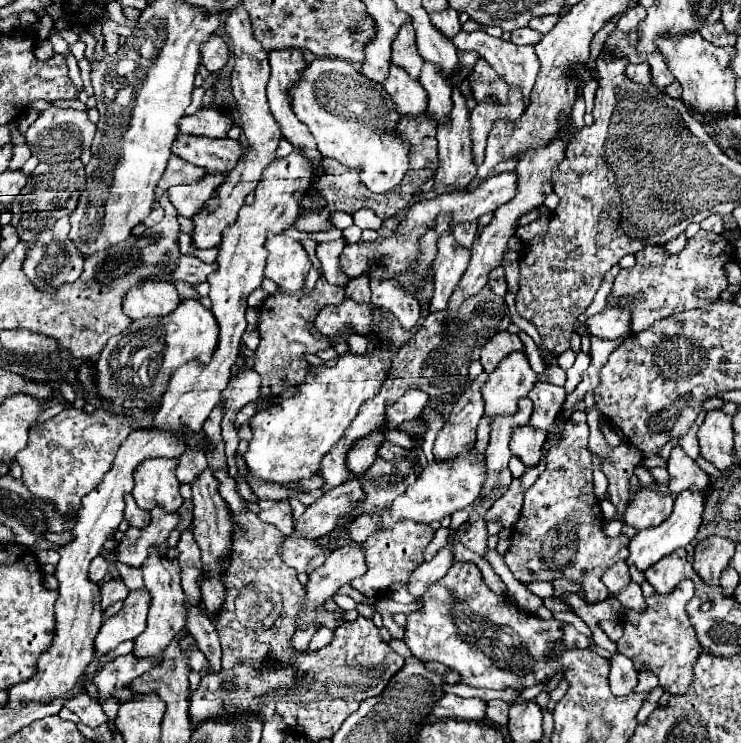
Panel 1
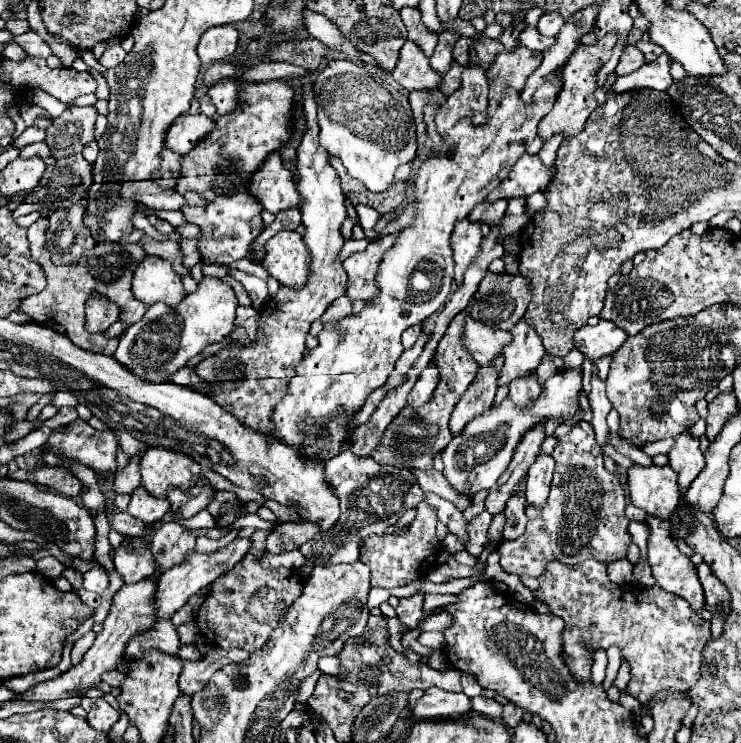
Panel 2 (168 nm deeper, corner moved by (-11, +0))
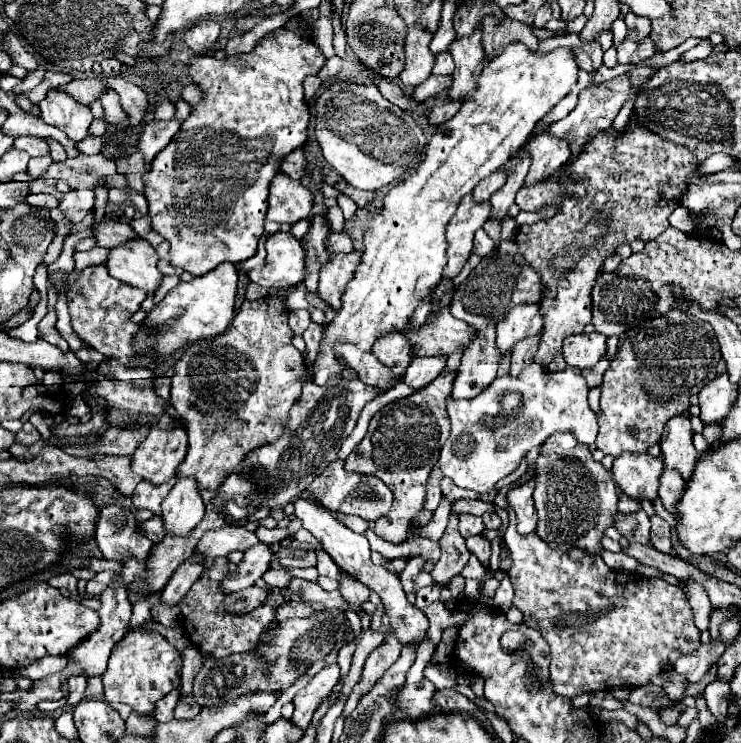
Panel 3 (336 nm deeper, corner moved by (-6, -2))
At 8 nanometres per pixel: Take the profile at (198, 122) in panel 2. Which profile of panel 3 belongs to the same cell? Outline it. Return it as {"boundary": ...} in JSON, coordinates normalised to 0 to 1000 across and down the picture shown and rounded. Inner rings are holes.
{"boundary":[[[206,162],[196,167],[193,178],[188,180],[185,199],[196,207],[196,221],[204,221],[204,215],[233,188],[236,178],[242,178],[244,164],[242,162]]]}

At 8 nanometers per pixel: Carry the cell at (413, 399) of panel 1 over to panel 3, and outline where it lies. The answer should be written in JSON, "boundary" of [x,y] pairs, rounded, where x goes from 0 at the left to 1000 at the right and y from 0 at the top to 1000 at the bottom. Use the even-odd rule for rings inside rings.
{"boundary":[[[584,479],[584,482],[557,482],[549,501],[547,501],[547,509],[544,514],[549,520],[555,520],[557,525],[565,525],[571,520],[576,520],[601,493],[603,482],[598,479]]]}

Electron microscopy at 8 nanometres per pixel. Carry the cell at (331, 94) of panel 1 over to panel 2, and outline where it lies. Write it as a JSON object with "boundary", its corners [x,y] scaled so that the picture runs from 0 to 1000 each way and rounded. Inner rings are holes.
{"boundary":[[[445,83],[424,110],[429,140],[432,194],[445,210],[456,210],[470,234],[486,242],[497,256],[521,256],[537,223],[556,218],[564,202],[561,164],[551,129],[529,105],[510,105],[507,94],[491,94],[483,83]]]}

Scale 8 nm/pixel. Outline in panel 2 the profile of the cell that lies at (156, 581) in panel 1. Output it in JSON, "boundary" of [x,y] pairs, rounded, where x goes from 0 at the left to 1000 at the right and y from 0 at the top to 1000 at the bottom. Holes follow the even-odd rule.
{"boundary":[[[224,697],[202,729],[202,740],[211,751],[211,759],[219,767],[248,756],[262,743],[262,735],[265,721],[238,697]]]}

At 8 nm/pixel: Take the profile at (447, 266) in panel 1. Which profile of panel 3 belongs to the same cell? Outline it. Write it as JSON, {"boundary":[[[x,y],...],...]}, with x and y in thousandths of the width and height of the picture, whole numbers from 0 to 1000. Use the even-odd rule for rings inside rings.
{"boundary":[[[630,261],[622,269],[614,291],[603,301],[603,328],[606,328],[603,350],[606,353],[598,363],[598,374],[603,377],[614,374],[622,366],[622,361],[630,355],[630,347],[638,336],[638,315],[660,296],[660,285],[663,285],[663,275],[660,272],[641,275],[636,261]]]}

